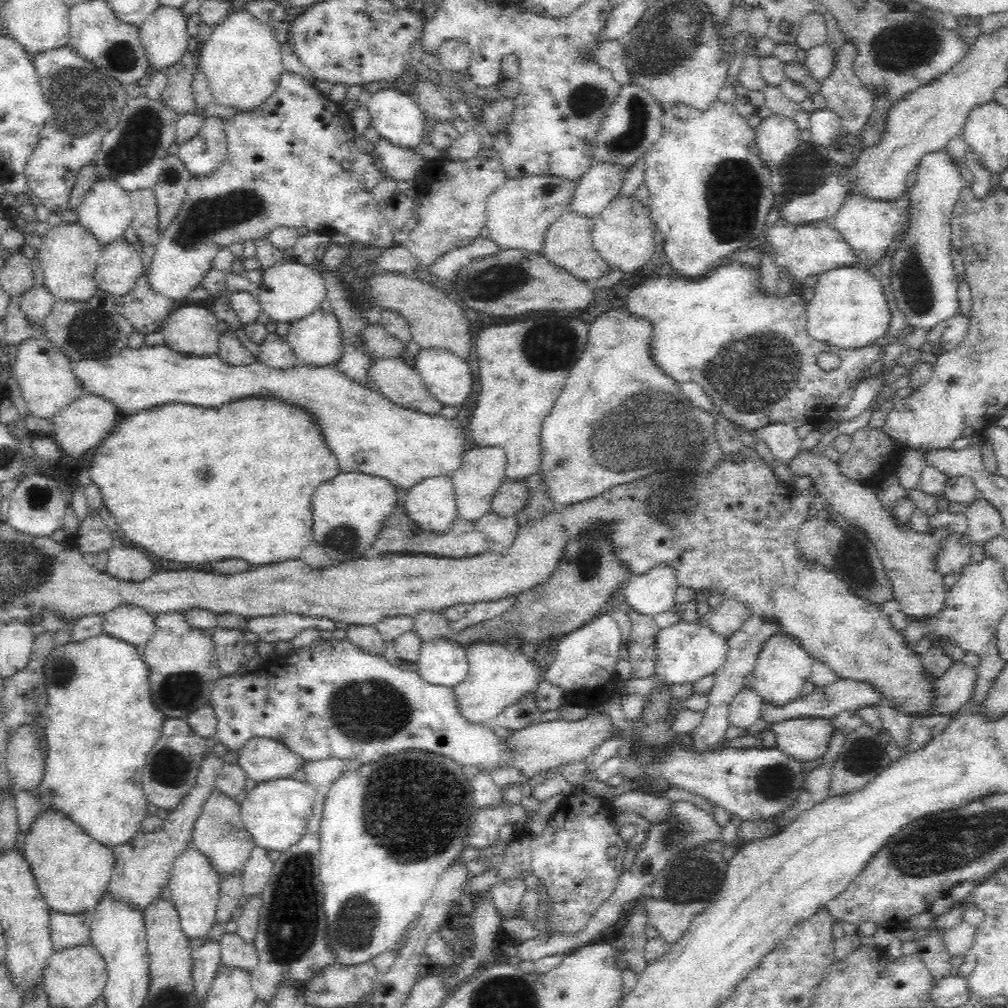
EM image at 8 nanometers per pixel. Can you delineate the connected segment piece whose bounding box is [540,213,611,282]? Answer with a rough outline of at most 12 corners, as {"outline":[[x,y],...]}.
{"outline":[[563,213],[540,253],[591,282],[611,267],[592,246],[591,217]]}

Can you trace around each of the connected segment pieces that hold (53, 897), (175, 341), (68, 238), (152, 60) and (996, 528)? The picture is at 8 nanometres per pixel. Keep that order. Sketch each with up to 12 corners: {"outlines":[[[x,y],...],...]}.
{"outlines":[[[45,812],[22,856],[50,911],[92,913],[108,847]],[[190,305],[160,322],[166,348],[185,355],[217,353],[218,322]],[[77,220],[49,227],[39,260],[54,300],[90,298],[102,251]],[[160,5],[138,26],[149,72],[179,64],[187,17]],[[984,497],[966,506],[970,545],[1000,536],[1005,520]]]}

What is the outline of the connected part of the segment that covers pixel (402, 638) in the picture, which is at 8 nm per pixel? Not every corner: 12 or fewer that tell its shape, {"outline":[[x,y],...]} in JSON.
{"outline":[[412,630],[384,644],[382,656],[416,671],[421,642]]}

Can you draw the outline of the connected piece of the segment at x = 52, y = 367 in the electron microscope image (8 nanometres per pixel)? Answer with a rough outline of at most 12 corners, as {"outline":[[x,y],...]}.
{"outline":[[43,335],[14,370],[29,410],[57,415],[81,393],[72,362]]}

